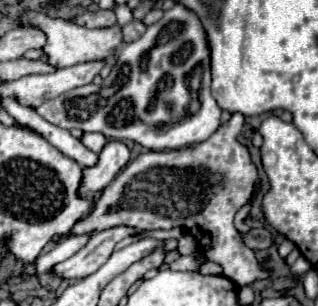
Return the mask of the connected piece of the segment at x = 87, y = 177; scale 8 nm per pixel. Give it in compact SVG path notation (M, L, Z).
M108 139L104 149L98 153L98 161L82 169L80 197L96 197L96 191L104 189L120 169L130 161L130 149L116 139Z

